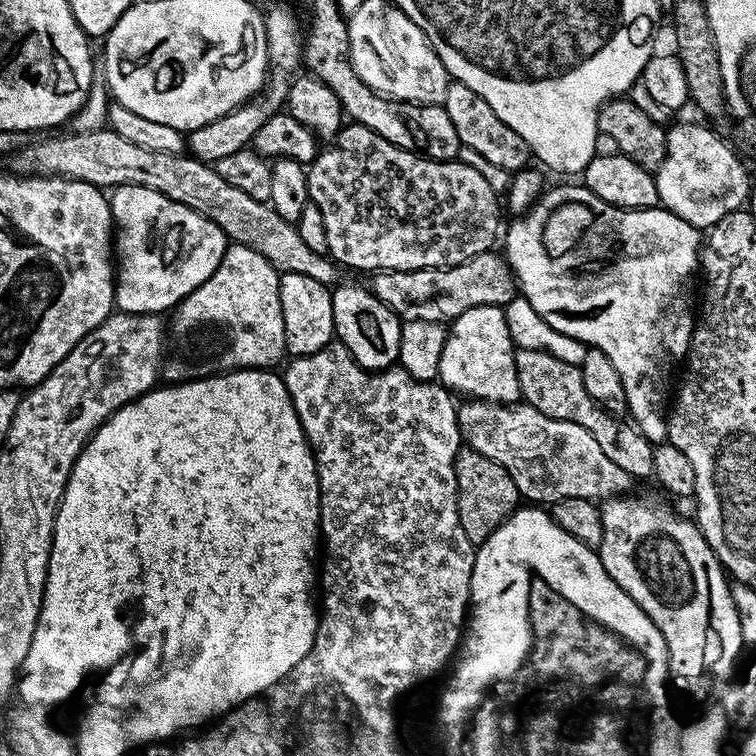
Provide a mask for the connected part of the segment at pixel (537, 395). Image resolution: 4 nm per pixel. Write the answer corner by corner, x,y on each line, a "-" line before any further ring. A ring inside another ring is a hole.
516,348
515,353
518,386
523,403
529,404
530,407
536,408
550,418
578,422
578,426
586,426
586,430
590,430
590,434
594,434
598,446
602,446
606,458
610,458
610,462
614,462
614,466
622,466
622,470
626,470
626,474
630,474
633,478
652,476
653,441
647,440
639,428
631,423
628,423
629,425
620,424
624,422
593,402
590,394
586,394
586,382
582,382
579,364
562,362
562,358
554,358
554,354
550,354
546,350

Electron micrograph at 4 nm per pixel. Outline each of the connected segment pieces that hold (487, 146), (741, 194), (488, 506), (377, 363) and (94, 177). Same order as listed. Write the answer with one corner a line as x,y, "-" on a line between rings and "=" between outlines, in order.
452,80
446,90
446,98
442,106
446,114
450,114
450,122
454,122
454,130
458,130
461,145
474,150
474,154
482,154
482,158
486,158
486,162
493,169
501,168
502,171
508,172
507,174
515,174
529,167
530,153
526,142
522,142
522,134
514,134
514,130
510,130
510,126
506,126
506,122
502,122
502,118
498,118
494,110
490,110
490,102
474,94
470,86
=
676,124
667,129
666,154
654,175
660,204
678,218
690,222
696,228
707,230
731,212
739,212
745,207
750,191
748,172
736,152
716,132
711,132
704,124
=
461,447
456,456
456,509
462,530
474,546
484,544
521,504
522,497
518,486
514,486
514,478
510,478
498,462
486,458
486,454
478,454
478,450
=
360,284
339,285
338,290
332,292
332,309
334,310
334,336
339,343
346,346
346,350
367,372
382,372
385,368
393,367
400,359
400,329
402,327
401,317
390,310
373,294
371,287
=
107,126
93,132
73,131
72,136
56,135
60,134
49,135
52,136
49,140
40,140
37,144
25,143
11,157
16,167
13,169
25,175
66,176
70,180
90,182
101,190
118,188
121,184
158,190
158,194
214,222
214,226
221,228
231,243
245,244
250,250
258,250
258,254
262,254
262,258
271,262
281,274
306,274
306,278
314,278
314,282
329,286
341,279
341,269
336,261
323,252
310,250
310,246
302,242
302,234
298,234
295,224
286,222
286,218
274,211
271,204
250,198
250,194
238,190
238,186
230,186
230,182
226,182
226,178
222,178
211,163
197,160
191,154
146,150
146,146
129,142

